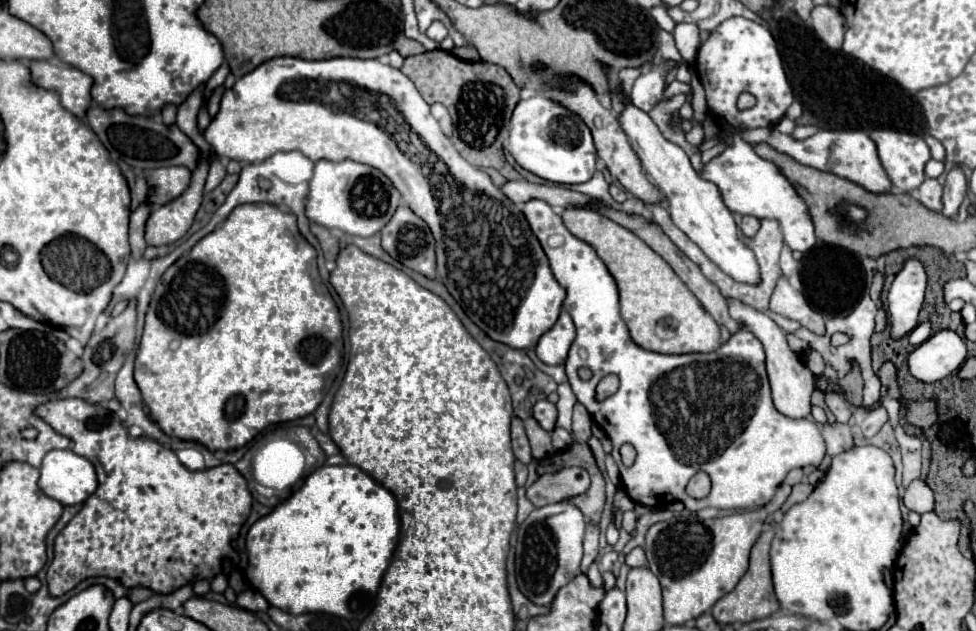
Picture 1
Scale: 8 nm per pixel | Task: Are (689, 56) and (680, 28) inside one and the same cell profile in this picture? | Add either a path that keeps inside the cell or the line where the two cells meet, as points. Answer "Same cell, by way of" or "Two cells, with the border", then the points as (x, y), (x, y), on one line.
Same cell, by way of (689, 42)

